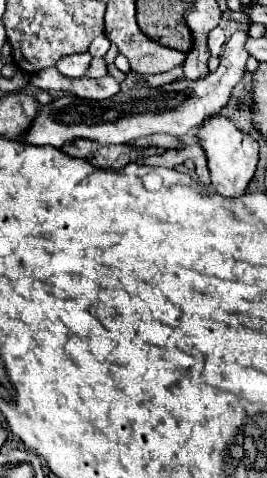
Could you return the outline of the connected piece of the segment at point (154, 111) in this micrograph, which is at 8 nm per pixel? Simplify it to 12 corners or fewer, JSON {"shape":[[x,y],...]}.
{"shape":[[247,32],[217,72],[109,100],[55,96],[23,144],[183,136],[221,112],[245,74]]}

